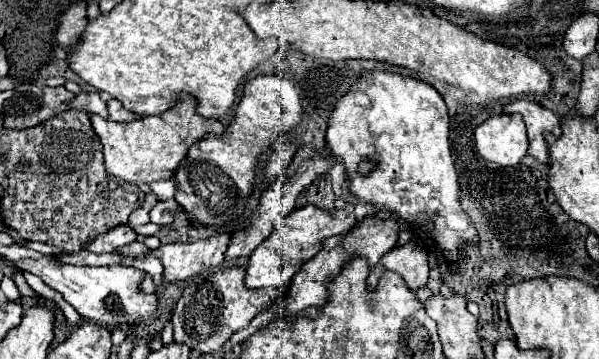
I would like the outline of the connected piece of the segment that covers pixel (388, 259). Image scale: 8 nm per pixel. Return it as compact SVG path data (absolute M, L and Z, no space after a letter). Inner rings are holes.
M406 243L402 247L390 249L384 255L384 259L378 261L378 265L370 271L370 275L366 279L368 287L376 289L378 279L386 271L398 273L406 281L406 285L408 285L410 291L418 291L428 281L428 271L430 271L430 267L428 267L428 255L416 243Z

